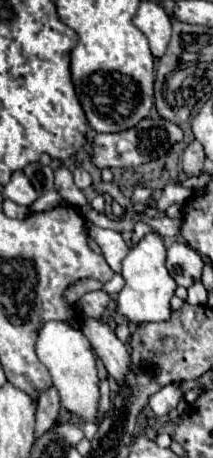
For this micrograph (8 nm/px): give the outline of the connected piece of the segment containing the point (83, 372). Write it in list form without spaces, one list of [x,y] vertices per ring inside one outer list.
[[[62,320],[46,322],[38,332],[36,354],[38,354],[40,362],[48,368],[52,382],[54,382],[56,390],[60,392],[62,406],[68,408],[70,412],[78,414],[82,422],[94,420],[94,414],[98,408],[98,396],[100,396],[96,362],[94,362],[94,354],[90,350],[90,342],[80,332],[80,328],[76,328],[70,322],[62,322]]]

